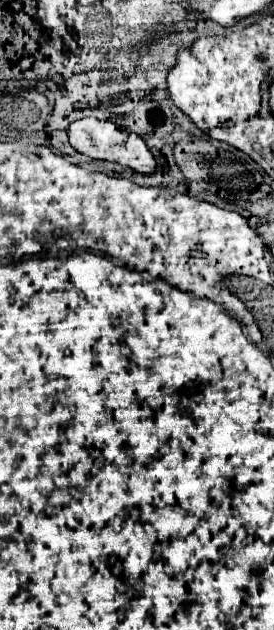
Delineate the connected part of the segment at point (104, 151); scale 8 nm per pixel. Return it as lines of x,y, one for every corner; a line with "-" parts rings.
97,118
77,120
69,126
69,140
77,152
81,152
89,158
117,162
121,166
129,166
131,170
135,170
139,174
153,174
153,170
155,170
155,158
151,156
147,144
137,134
129,134
121,128
115,128
113,122
105,122
105,120
97,120

